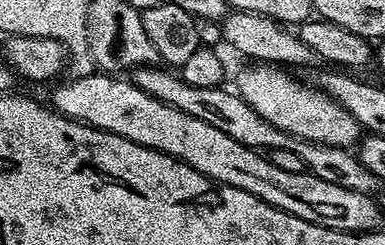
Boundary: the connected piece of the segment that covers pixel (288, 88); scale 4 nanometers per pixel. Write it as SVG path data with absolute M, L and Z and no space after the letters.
M251 64L248 70L239 74L237 92L269 124L278 130L292 134L295 138L304 138L306 142L320 142L326 146L354 147L361 137L359 122L341 108L322 90L314 85L306 86L294 78L294 73L274 64Z

